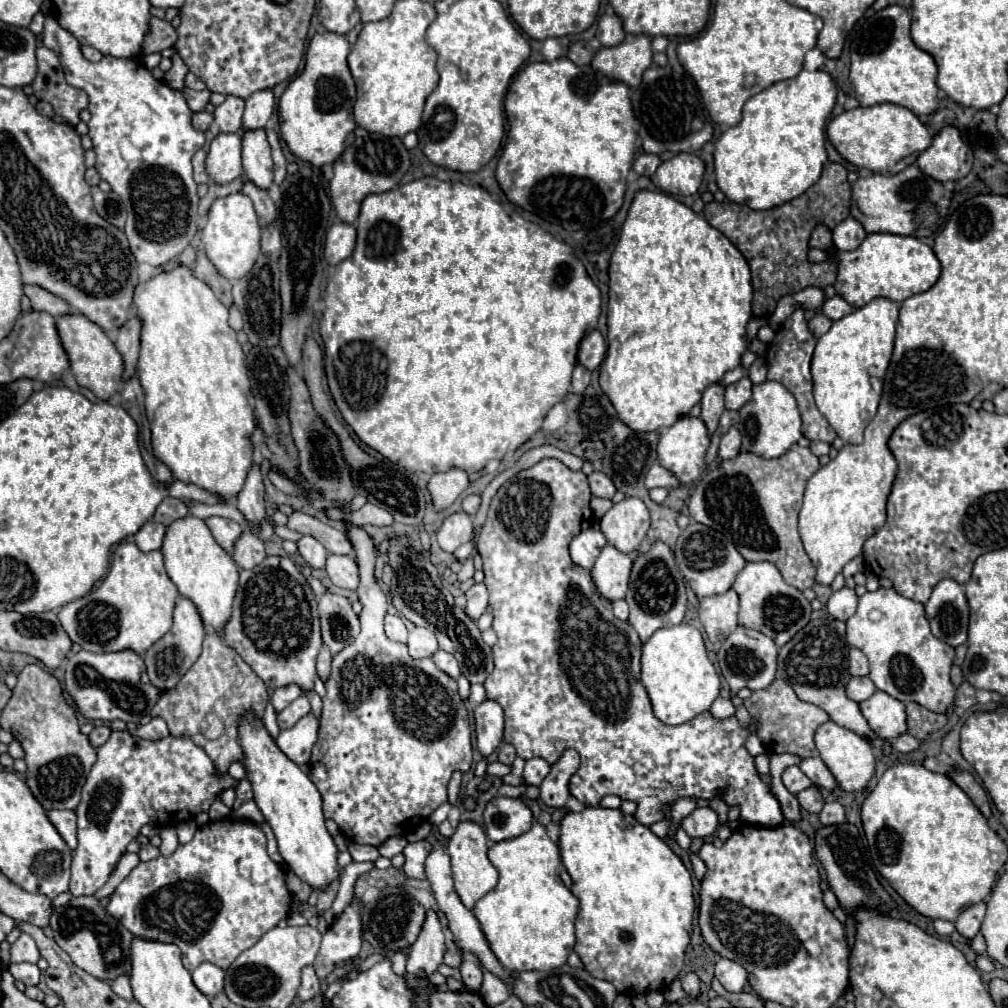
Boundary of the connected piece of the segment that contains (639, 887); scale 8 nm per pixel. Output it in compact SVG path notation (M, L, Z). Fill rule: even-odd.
M586 807L578 813L570 811L560 819L560 857L562 863L566 867L566 871L572 877L572 893L578 897L580 901L580 911L576 915L576 947L574 951L580 955L586 971L590 975L596 975L596 979L608 979L620 993L630 993L630 995L638 995L638 993L648 993L652 989L666 989L672 979L680 973L682 963L684 963L684 951L686 945L690 943L690 933L692 933L692 915L694 915L694 885L690 879L688 869L684 867L682 859L664 843L664 839L656 837L648 825L642 825L634 815L626 815L622 813L622 809L606 809L606 807Z

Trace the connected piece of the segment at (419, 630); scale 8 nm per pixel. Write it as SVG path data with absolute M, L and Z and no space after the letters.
M414 627L410 631L408 637L408 649L412 659L424 659L424 657L432 657L438 651L438 641L436 635L424 627Z

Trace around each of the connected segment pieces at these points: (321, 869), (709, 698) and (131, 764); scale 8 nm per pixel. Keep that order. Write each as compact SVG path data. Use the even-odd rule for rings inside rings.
M246 711L238 719L238 743L244 751L244 769L246 779L252 783L254 801L270 823L278 841L278 851L288 867L312 887L326 887L330 881L338 879L338 849L326 831L322 797L308 773L280 751L274 737L266 731L264 721L252 711Z
M688 623L660 629L644 643L642 683L652 701L654 715L666 725L682 725L708 711L720 691L720 677L708 659L702 635Z
M112 731L108 743L96 749L98 761L94 763L84 787L82 799L78 803L76 817L78 817L78 847L72 857L72 879L70 879L70 893L78 895L94 895L110 877L116 861L126 851L128 843L138 837L144 825L154 827L174 827L182 821L194 819L198 813L206 813L210 805L220 799L226 807L232 807L236 801L236 787L240 781L232 779L228 773L218 775L214 761L200 749L190 737L172 737L160 741L140 739L130 735L128 731Z

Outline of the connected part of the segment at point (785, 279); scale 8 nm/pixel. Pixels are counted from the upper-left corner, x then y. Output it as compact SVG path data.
M826 163L818 183L814 183L804 195L768 211L752 211L746 205L718 201L712 201L704 207L702 215L708 219L708 223L728 235L728 239L738 247L752 269L752 313L756 317L770 317L776 309L778 299L784 295L798 293L804 287L824 289L826 285L832 285L836 281L838 261L834 257L828 257L822 263L808 261L808 241L818 225L834 229L850 215L850 183L846 175L848 171L844 165Z

